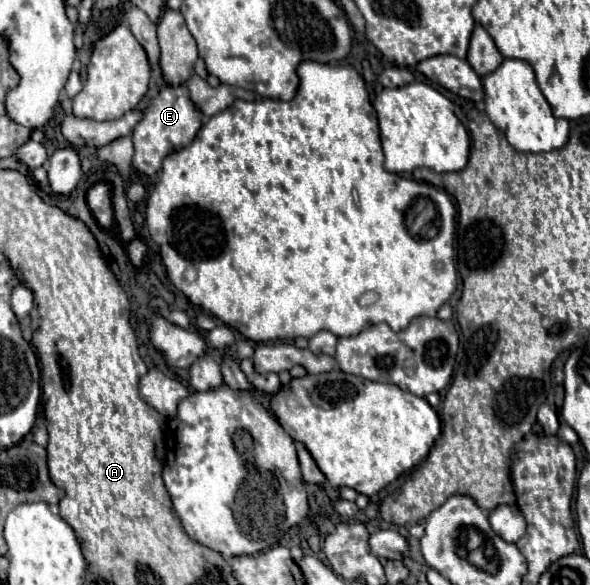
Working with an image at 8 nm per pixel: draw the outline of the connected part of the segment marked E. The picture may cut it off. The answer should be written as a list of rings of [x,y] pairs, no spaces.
[[[186,85],[180,87],[164,87],[158,91],[158,95],[150,101],[146,107],[146,113],[142,121],[132,131],[132,143],[134,143],[134,157],[132,165],[142,175],[156,175],[162,169],[162,161],[166,155],[170,155],[176,149],[182,149],[192,143],[194,135],[200,129],[200,115],[196,105],[192,103]]]

